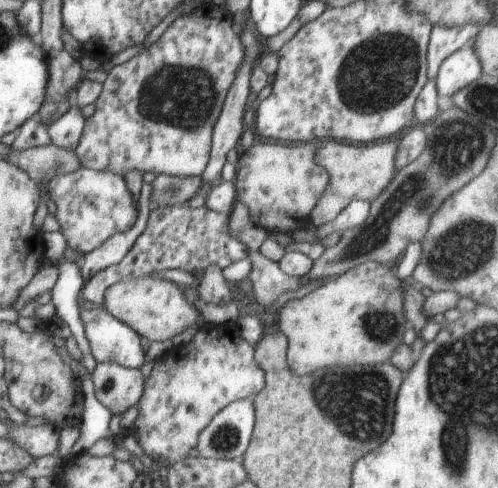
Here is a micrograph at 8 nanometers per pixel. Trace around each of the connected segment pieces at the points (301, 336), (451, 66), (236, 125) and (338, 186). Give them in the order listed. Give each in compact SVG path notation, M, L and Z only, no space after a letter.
M365 262L350 268L338 278L330 279L306 296L286 302L279 310L275 323L289 342L287 359L290 370L295 375L304 376L320 369L386 363L409 327L404 312L404 284L400 280L391 265Z
M467 43L458 52L454 52L440 65L435 78L439 97L451 97L466 88L482 76L482 64L478 52Z
M245 23L243 24L245 28L242 30L242 33L240 33L240 40L242 40L242 46L244 46L244 62L242 62L242 66L240 66L240 70L238 70L238 74L236 74L236 78L234 78L230 90L228 90L224 106L214 125L209 161L204 172L201 174L201 184L210 184L212 187L218 186L218 184L222 182L222 168L224 168L224 164L227 163L226 156L228 156L228 152L230 152L232 148L239 149L241 136L244 131L244 126L242 125L243 114L250 94L250 77L254 61L257 55L261 53L258 50L258 40L256 40L257 33L252 31L250 26L246 28L246 25Z
M336 139L324 140L316 150L316 164L322 166L330 174L328 188L320 194L314 210L310 212L311 224L315 227L322 226L336 216L352 202L352 200L373 201L384 188L390 184L396 174L396 152L398 152L398 141L378 141L374 144L342 144Z

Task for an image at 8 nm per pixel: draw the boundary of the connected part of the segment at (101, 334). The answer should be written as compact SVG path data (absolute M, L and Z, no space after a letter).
M104 307L81 311L90 352L97 363L114 362L124 368L139 368L146 360L140 337L124 322L118 322Z

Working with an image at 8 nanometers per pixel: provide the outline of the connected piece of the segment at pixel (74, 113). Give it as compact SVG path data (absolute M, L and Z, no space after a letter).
M73 106L64 116L60 116L50 128L47 128L51 142L56 146L75 151L80 138L82 138L86 120L82 109Z

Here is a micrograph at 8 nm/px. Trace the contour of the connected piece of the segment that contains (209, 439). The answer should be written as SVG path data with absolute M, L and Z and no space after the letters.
M253 399L228 404L198 434L198 456L232 460L242 457L252 440L255 424Z

